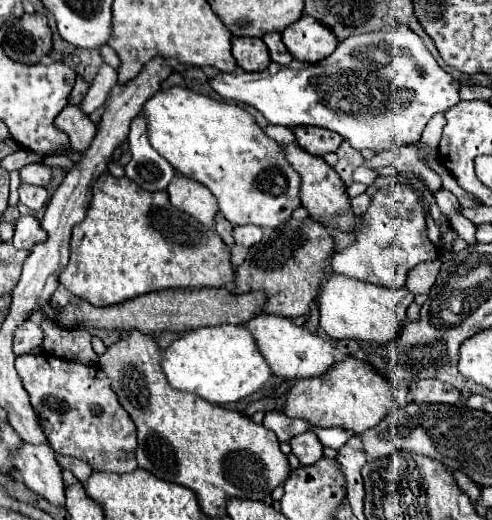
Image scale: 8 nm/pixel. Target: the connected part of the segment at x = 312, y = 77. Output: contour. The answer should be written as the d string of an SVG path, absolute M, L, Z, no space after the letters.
M397 25L397 27L385 27L381 31L375 31L375 33L363 33L363 35L355 35L355 37L349 37L345 41L341 41L337 45L337 49L325 57L323 61L319 63L299 63L299 61L291 61L289 65L279 65L279 63L271 63L265 71L259 71L259 73L241 73L241 75L233 75L233 73L219 73L215 79L209 81L209 85L223 97L223 99L229 99L229 101L239 101L239 103L247 103L251 107L255 107L269 123L273 125L283 125L283 127L299 127L299 125L305 125L305 127L323 127L323 129L331 129L335 133L339 133L343 139L347 139L351 143L353 149L361 151L361 149L373 149L373 151L387 151L387 149L395 149L395 147L403 147L403 145L409 145L409 143L415 143L419 137L421 137L421 131L425 129L427 121L435 115L435 113L443 113L447 111L449 107L453 107L457 101L459 101L459 83L449 75L445 73L437 61L433 59L433 55L427 51L427 47L423 45L423 41L405 25Z

